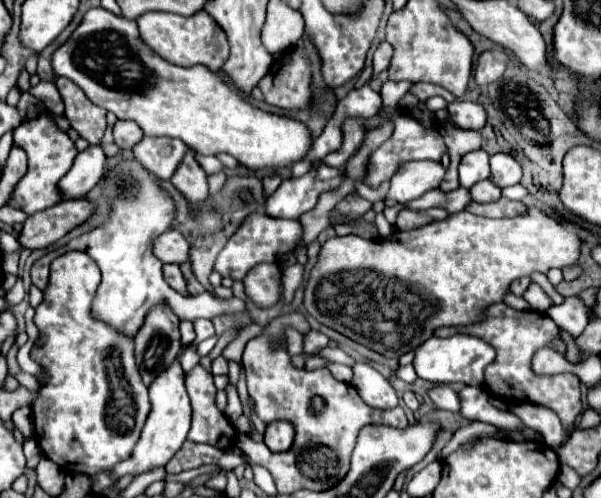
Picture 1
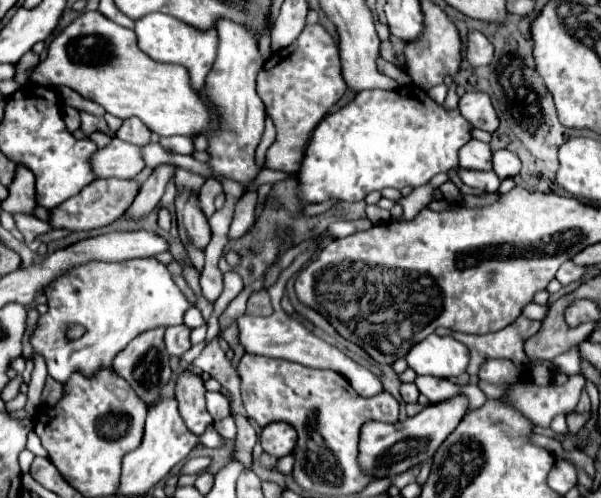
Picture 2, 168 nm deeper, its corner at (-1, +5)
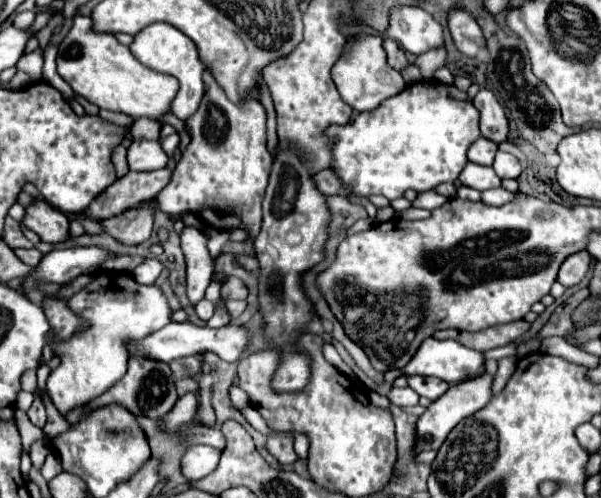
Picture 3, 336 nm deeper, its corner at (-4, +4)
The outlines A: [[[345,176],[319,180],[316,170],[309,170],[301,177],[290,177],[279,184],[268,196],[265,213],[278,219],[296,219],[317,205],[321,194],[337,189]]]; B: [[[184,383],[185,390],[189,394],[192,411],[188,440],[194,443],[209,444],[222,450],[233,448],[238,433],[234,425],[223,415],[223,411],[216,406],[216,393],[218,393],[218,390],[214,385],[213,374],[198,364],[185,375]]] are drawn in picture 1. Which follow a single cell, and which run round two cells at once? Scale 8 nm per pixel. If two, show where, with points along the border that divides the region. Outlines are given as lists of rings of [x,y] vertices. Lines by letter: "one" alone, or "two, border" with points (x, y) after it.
A: one
B: one

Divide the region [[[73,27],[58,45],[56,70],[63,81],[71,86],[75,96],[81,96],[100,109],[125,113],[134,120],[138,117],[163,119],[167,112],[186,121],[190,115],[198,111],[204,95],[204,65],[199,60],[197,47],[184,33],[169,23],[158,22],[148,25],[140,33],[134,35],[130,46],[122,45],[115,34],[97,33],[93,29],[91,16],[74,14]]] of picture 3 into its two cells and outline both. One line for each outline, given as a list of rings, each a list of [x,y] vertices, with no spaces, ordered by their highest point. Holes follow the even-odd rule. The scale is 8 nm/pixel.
[[[79,13],[74,14],[73,27],[66,37],[58,45],[56,70],[63,81],[71,86],[75,96],[81,96],[92,105],[97,105],[100,109],[125,113],[134,120],[138,117],[149,119],[163,119],[167,112],[170,112],[171,103],[179,91],[179,83],[172,75],[161,73],[150,69],[133,57],[129,46],[122,45],[115,34],[97,33],[93,29],[91,16],[84,16]]]
[[[158,22],[148,25],[142,29],[140,33],[134,35],[134,39],[129,46],[129,49],[140,63],[150,67],[155,71],[172,75],[179,83],[179,91],[177,91],[172,103],[170,112],[172,115],[186,121],[190,115],[198,111],[201,104],[201,99],[204,95],[203,72],[204,65],[199,60],[197,47],[192,43],[191,39],[184,33],[172,27],[169,23]]]

